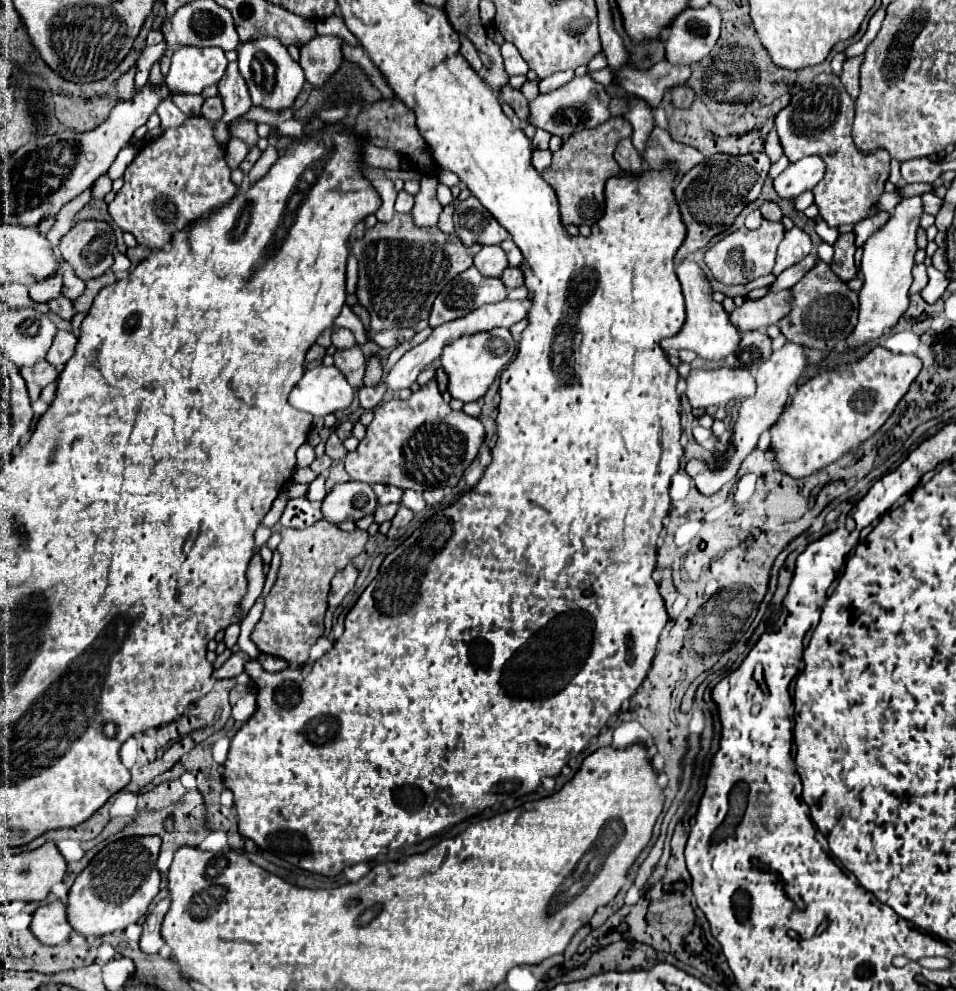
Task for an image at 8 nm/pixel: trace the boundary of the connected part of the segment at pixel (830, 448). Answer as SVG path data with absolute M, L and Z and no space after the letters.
M877 346L855 364L817 374L807 384L801 384L793 394L791 406L783 410L775 424L771 438L771 450L775 450L781 470L803 478L865 442L887 422L921 368L923 362L917 356L893 354Z

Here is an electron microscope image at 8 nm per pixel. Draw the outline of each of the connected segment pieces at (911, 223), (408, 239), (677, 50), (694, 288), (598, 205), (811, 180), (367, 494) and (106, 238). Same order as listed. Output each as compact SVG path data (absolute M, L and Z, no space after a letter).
M905 198L897 204L891 214L891 220L875 232L863 246L861 258L861 272L863 272L863 288L859 292L861 308L859 308L859 322L857 328L845 342L845 352L855 352L859 346L879 340L883 334L891 332L897 326L899 318L909 308L909 286L913 282L911 268L915 264L915 232L919 228L919 218L923 214L921 198Z
M395 214L391 222L377 224L373 230L365 232L365 238L359 238L351 244L351 254L359 260L359 286L357 286L357 298L361 306L367 308L371 314L371 330L403 330L403 328L415 328L419 320L429 318L433 300L441 292L441 288L453 280L457 274L465 272L473 266L473 256L481 250L481 244L473 244L471 248L465 248L457 234L445 234L439 228L417 228L413 224L411 214Z
M705 6L701 10L687 8L683 10L671 24L671 34L665 40L665 60L675 66L691 66L697 64L701 58L705 58L715 42L719 40L719 26L721 26L721 16L715 6Z
M683 260L677 266L677 278L681 282L683 294L685 294L685 306L687 306L687 320L681 328L681 332L673 338L667 338L661 342L663 348L677 348L677 350L693 350L697 356L719 362L731 356L737 350L737 344L741 342L739 328L729 320L729 312L725 312L723 304L713 300L713 290L703 274L703 270L693 260Z
M615 116L613 120L607 120L605 124L593 128L593 130L579 130L571 134L563 148L553 154L551 168L543 174L543 180L555 190L561 206L561 222L567 224L587 224L593 226L605 212L605 182L611 176L619 176L621 168L617 166L613 152L617 144L625 138L631 138L631 124Z
M807 156L789 164L789 168L775 178L775 190L783 198L799 196L805 190L811 190L823 176L825 160L821 156Z
M345 482L337 484L323 500L321 512L323 518L331 524L341 524L347 518L359 520L369 516L377 506L377 498L369 484L363 482Z
M77 222L59 244L63 260L81 280L105 274L113 264L115 234L105 222Z

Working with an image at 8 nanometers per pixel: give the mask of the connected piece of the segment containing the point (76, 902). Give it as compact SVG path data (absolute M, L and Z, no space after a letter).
M129 836L109 842L101 852L97 852L69 890L67 918L71 926L83 936L105 936L139 922L139 918L145 916L151 900L159 894L159 848L159 836Z

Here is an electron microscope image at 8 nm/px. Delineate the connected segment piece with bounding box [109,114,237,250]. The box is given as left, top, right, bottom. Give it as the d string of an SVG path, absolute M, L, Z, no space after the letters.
M201 114L191 116L181 126L169 128L159 138L151 140L143 150L139 150L135 160L127 166L123 174L125 184L117 192L115 200L109 204L109 216L123 232L131 232L139 244L145 244L151 250L163 248L169 244L173 232L213 212L217 206L229 202L229 198L235 196L237 188L233 186L229 178L231 170L225 164L225 146L219 144L217 138L213 136L217 122L219 120L209 120Z

